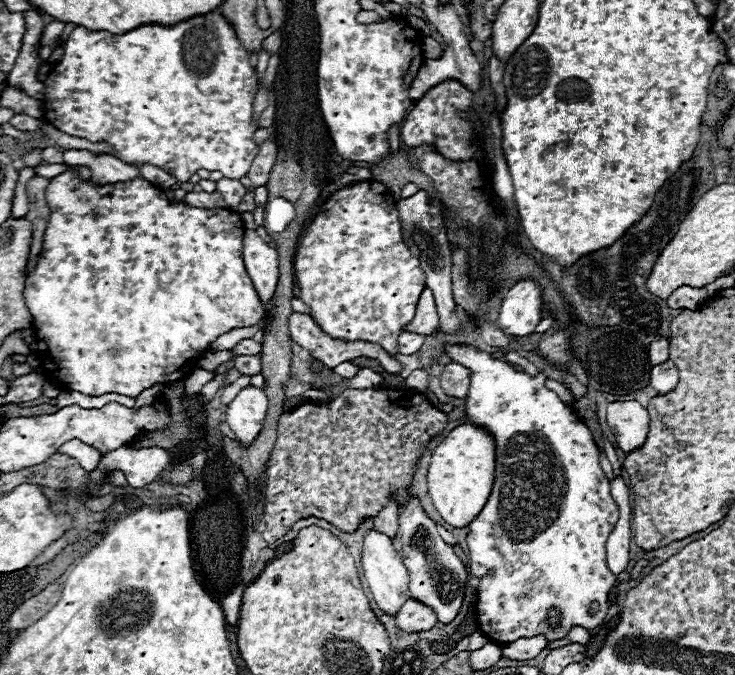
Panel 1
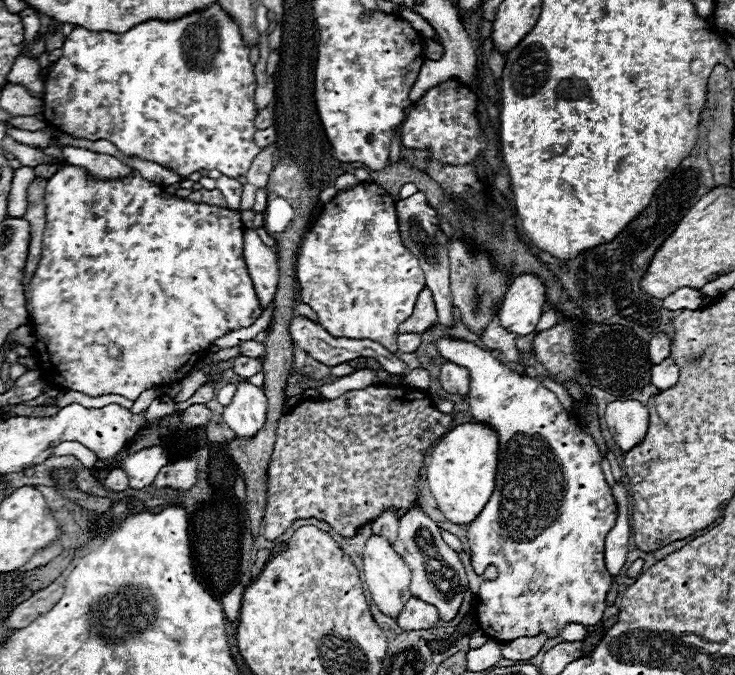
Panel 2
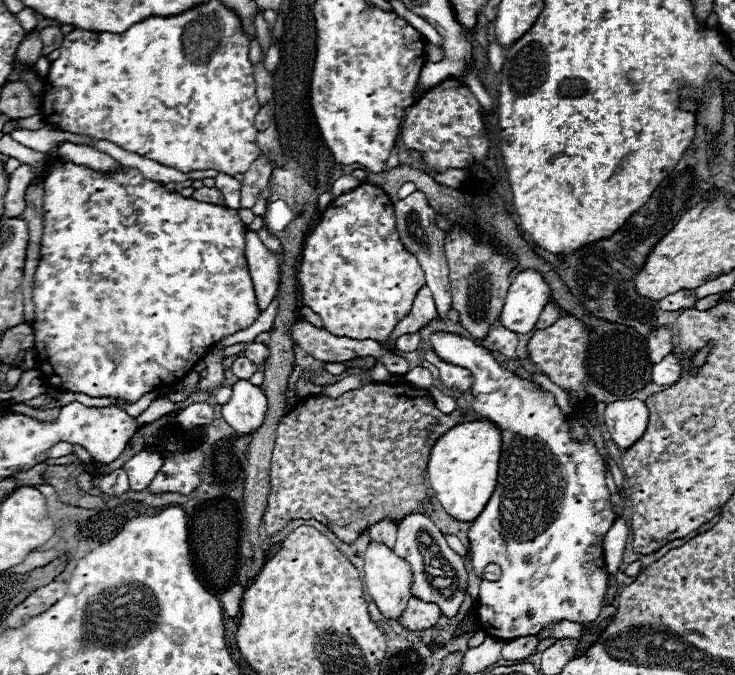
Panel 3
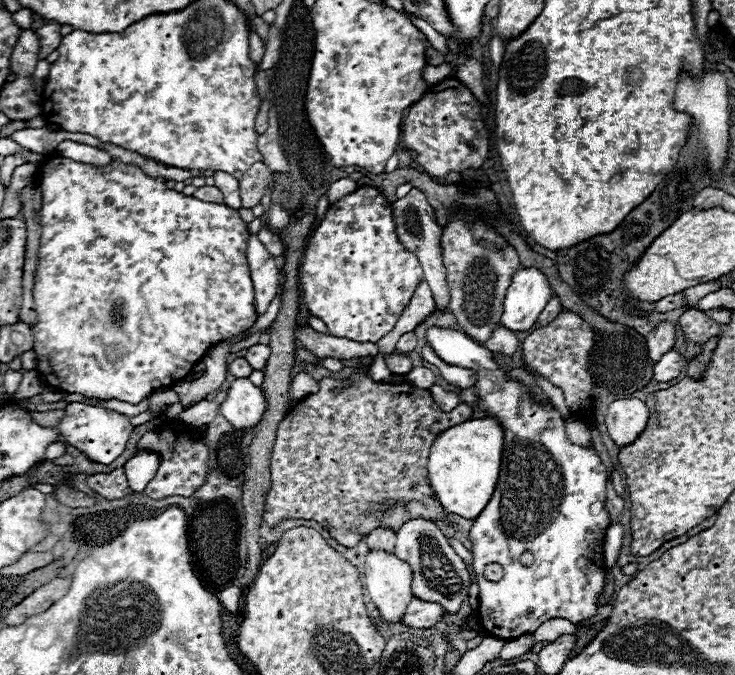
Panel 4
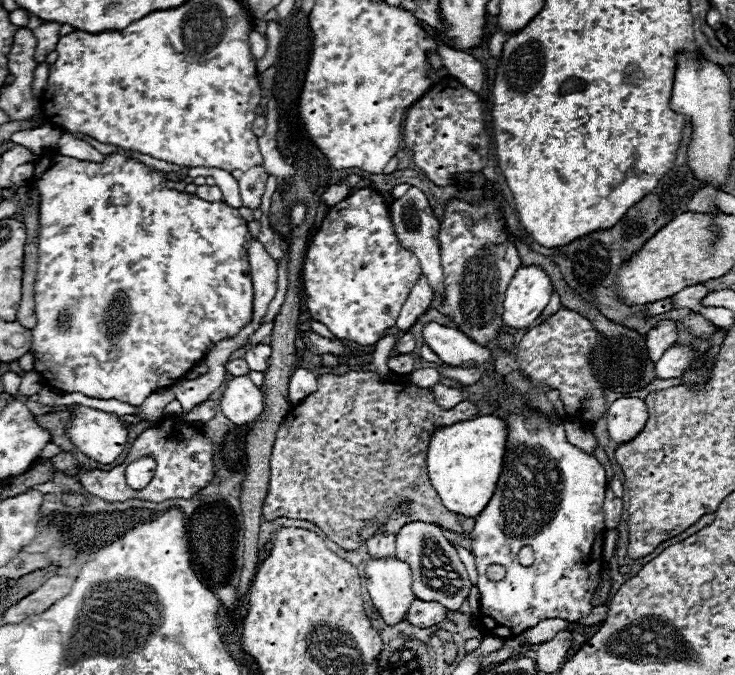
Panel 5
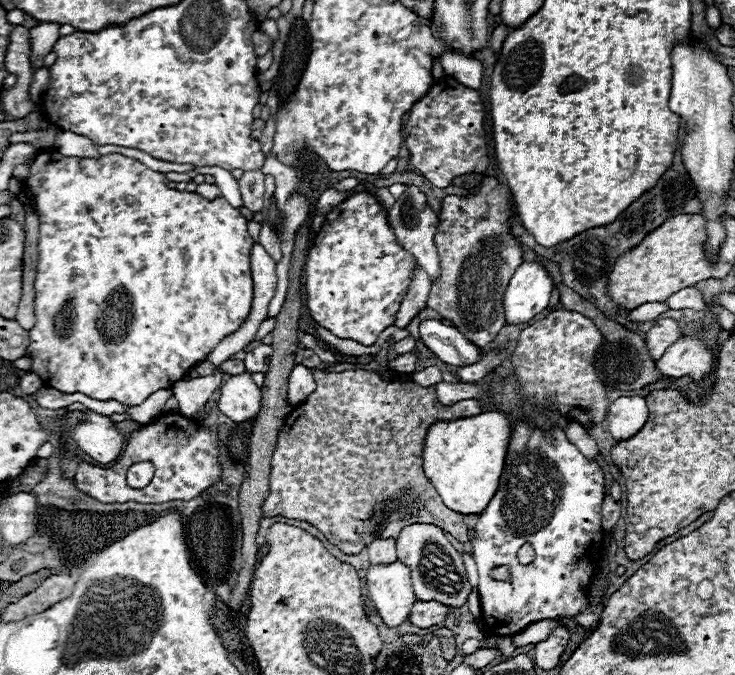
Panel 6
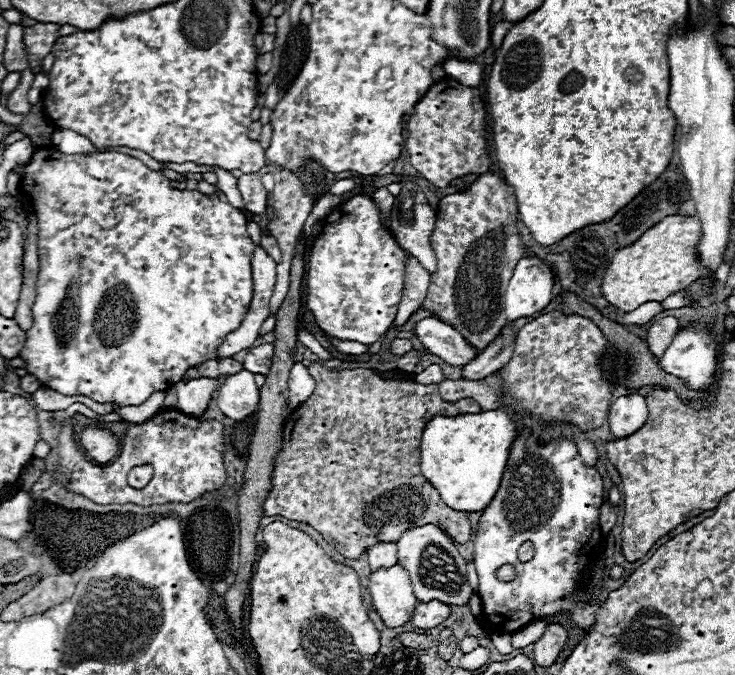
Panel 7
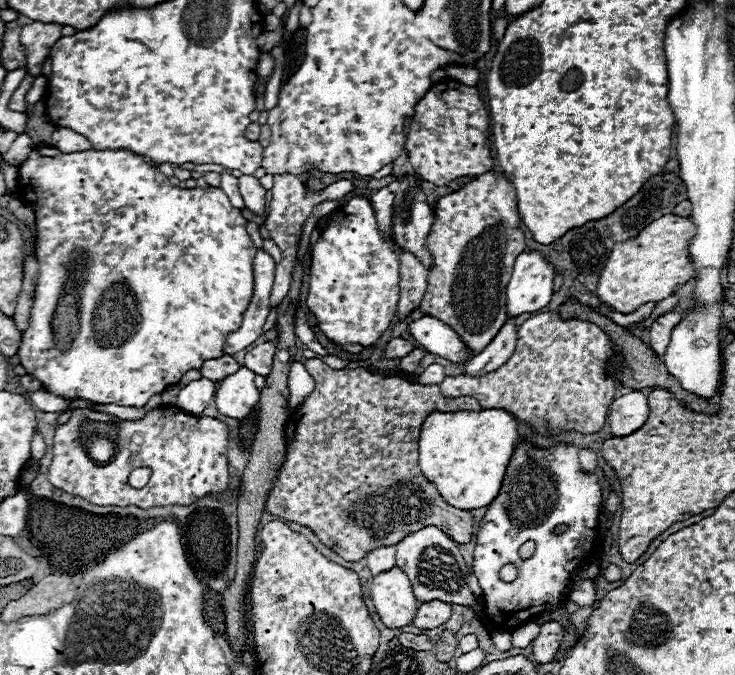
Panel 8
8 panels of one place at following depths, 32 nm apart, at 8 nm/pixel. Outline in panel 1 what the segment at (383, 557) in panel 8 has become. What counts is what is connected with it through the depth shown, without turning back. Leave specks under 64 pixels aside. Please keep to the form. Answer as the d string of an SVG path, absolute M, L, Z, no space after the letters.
M394 496L388 500L384 510L380 510L380 514L374 518L374 530L380 530L380 532L388 534L390 538L394 538L394 534L398 530L398 504L396 504Z

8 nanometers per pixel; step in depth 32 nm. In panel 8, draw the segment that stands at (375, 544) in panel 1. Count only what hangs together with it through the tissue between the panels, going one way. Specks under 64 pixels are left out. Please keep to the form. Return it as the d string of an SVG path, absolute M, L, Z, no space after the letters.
M394 566L392 570L380 572L372 578L370 594L374 608L386 628L408 626L416 614L416 600L408 574Z

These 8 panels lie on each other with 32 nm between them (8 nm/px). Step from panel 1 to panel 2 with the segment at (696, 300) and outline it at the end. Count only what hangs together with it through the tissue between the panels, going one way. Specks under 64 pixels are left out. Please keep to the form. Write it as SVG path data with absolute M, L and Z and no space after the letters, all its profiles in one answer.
M684 286L678 292L674 292L668 298L664 298L662 302L664 302L664 308L668 308L668 310L684 310L684 308L694 310L694 308L698 308L702 304L704 298L706 296L700 290Z

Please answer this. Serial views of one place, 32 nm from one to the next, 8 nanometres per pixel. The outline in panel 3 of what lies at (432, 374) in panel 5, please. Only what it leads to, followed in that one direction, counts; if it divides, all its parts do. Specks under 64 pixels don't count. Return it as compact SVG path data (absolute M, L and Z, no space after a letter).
M418 366L418 368L412 368L406 376L404 376L404 380L408 382L408 384L412 384L412 386L416 386L416 388L430 388L432 386L432 374L430 374L430 370L426 370L426 368L422 368L422 366Z

